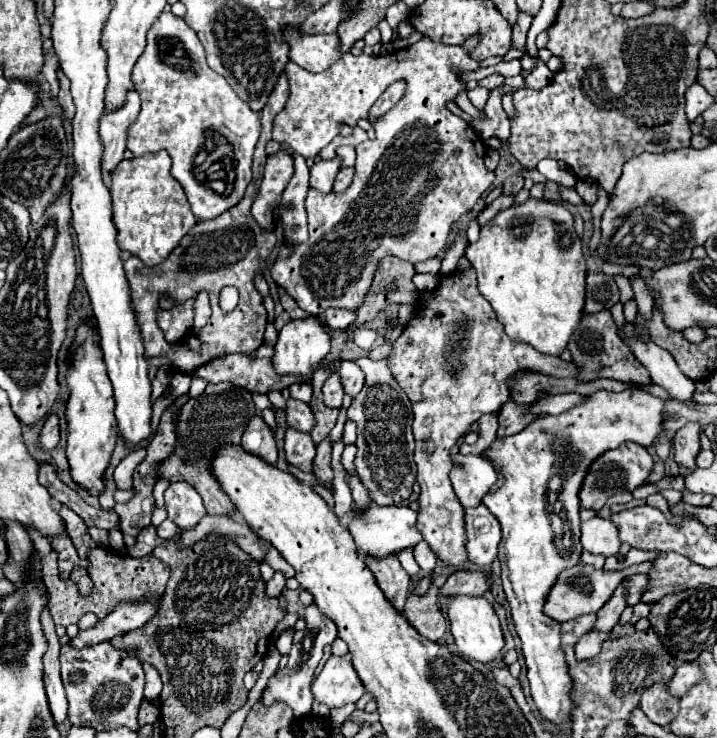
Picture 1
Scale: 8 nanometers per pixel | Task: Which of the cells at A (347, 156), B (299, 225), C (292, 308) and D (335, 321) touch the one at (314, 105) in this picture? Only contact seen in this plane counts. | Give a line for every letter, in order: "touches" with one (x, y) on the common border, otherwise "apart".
A: touches (355, 156)
B: touches (306, 220)
C: touches (294, 300)
D: touches (338, 307)

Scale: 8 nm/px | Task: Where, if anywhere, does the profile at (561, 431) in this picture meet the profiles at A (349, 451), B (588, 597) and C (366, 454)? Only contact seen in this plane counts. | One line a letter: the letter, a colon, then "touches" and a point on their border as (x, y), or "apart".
A: apart
B: touches (548, 591)
C: apart

